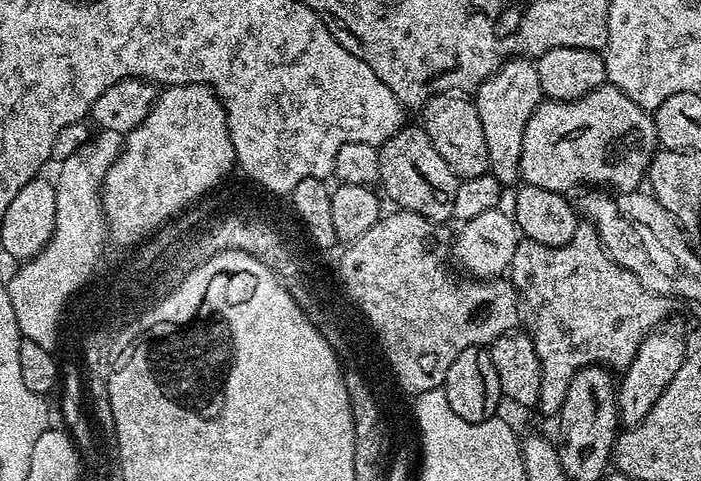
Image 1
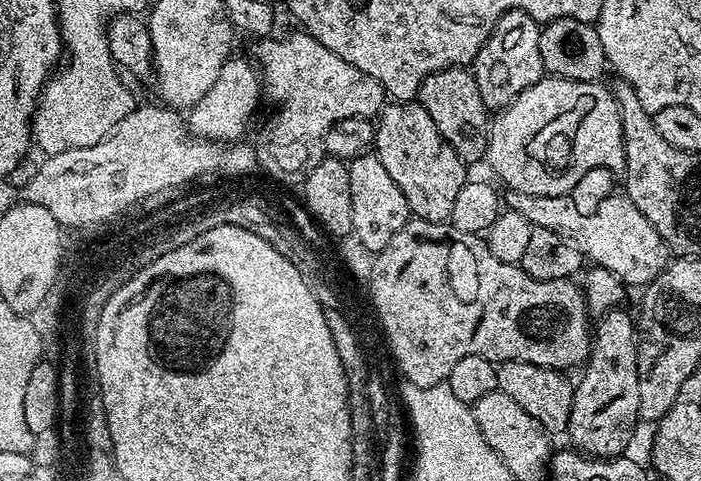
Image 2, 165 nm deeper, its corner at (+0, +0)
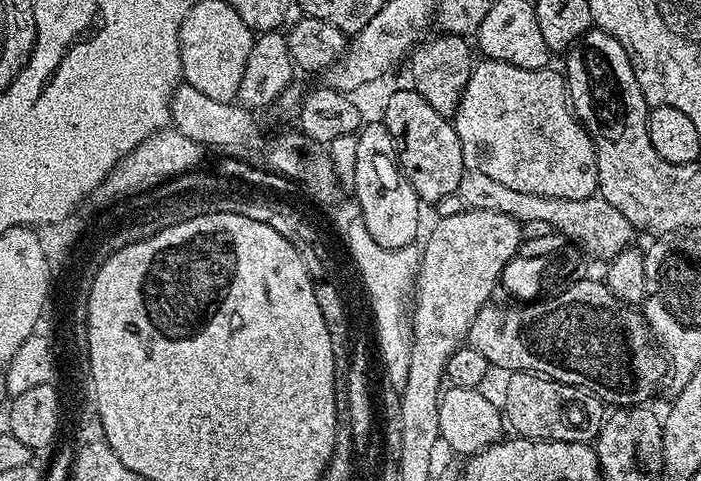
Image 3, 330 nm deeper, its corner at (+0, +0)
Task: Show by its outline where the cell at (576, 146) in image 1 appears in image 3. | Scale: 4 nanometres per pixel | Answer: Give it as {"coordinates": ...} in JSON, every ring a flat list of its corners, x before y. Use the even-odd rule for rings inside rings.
{"coordinates":[[487,58,481,59,472,69,470,82,462,94,460,105,454,117,458,142,462,142,462,158,467,170,479,170,482,174,495,178,497,182,502,182,502,186,510,186,513,190,526,190,526,194,542,194,543,196,553,196,554,198,584,200,587,196,593,195,597,191,598,162,596,161,596,146,588,137,588,131,576,119,575,112,572,111,565,77,559,71,556,73,554,68,549,66,538,70,526,70,522,66,510,66,506,62,498,62]]}

